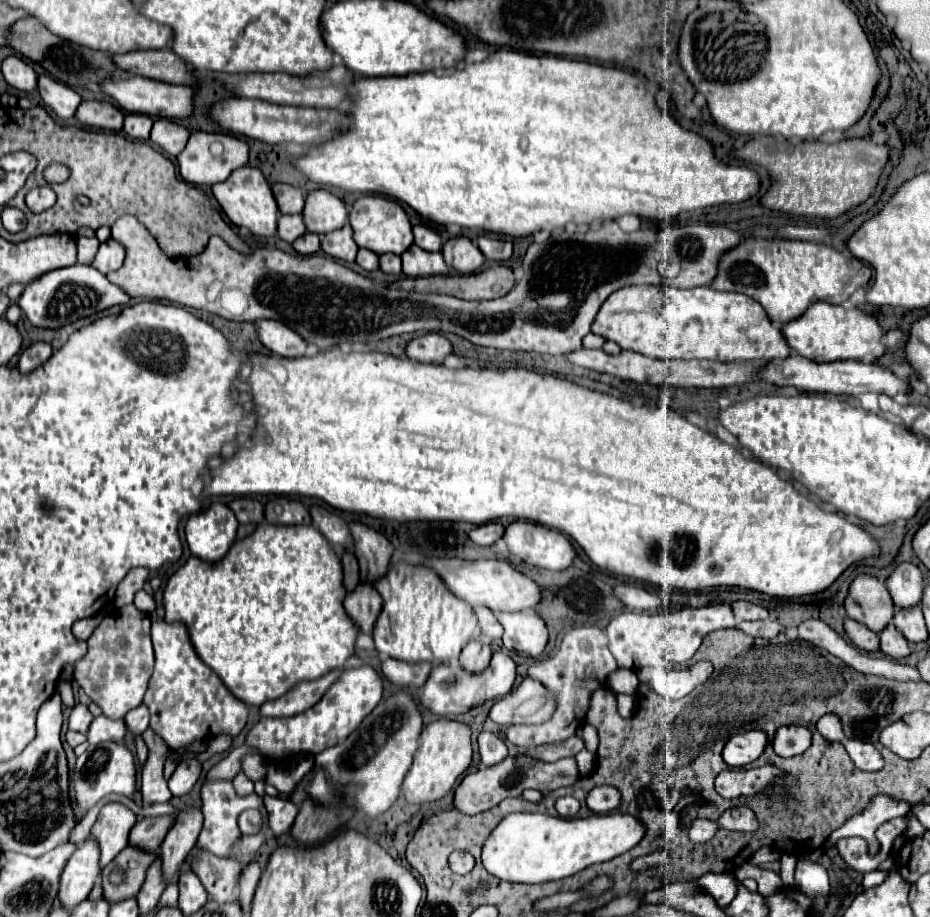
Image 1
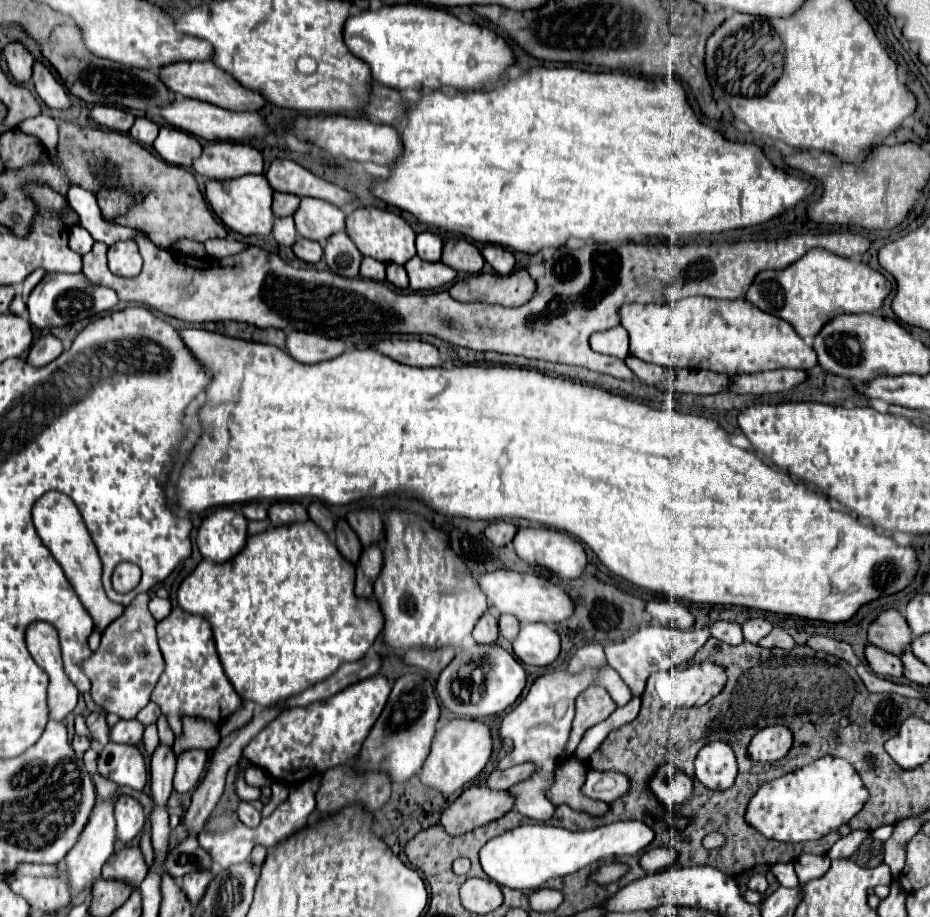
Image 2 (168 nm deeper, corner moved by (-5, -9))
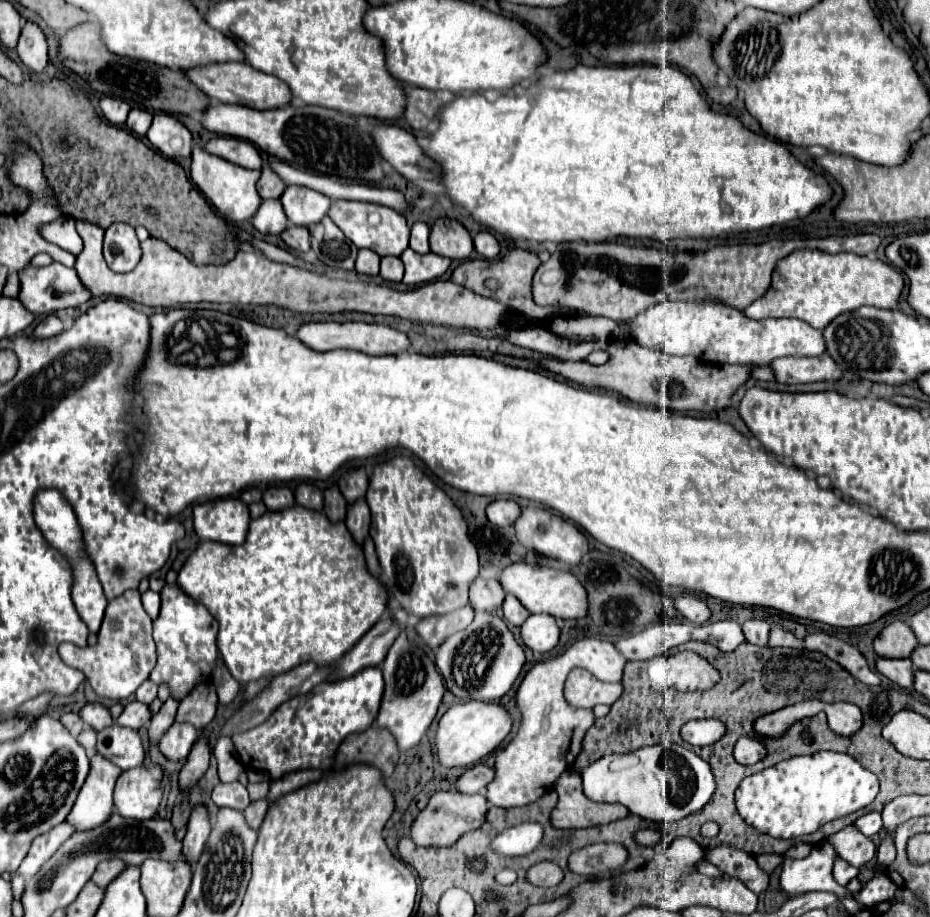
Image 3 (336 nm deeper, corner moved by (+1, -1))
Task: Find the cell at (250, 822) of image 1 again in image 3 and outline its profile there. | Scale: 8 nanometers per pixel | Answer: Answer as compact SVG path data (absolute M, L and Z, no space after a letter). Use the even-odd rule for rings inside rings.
M233 782L233 784L217 784L213 788L213 794L211 794L213 802L223 808L235 808L239 812L243 812L251 800L249 800L249 794L247 794L247 788L241 784L241 782Z

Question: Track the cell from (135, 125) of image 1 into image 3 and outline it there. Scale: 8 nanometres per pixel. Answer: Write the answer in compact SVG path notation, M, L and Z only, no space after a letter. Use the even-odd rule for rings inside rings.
M135 108L135 110L129 112L129 118L127 118L125 126L127 126L131 132L135 132L135 134L145 136L147 130L149 130L149 126L151 126L151 120L153 120L153 114L151 114L151 112Z

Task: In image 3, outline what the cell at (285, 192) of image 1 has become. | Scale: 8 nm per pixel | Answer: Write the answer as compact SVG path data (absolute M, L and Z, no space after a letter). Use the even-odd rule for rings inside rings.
M263 166L263 170L261 170L261 178L259 178L259 182L257 182L257 192L259 192L259 196L263 198L263 200L269 200L269 198L273 198L273 200L277 200L283 192L285 192L285 184L283 184L283 180L279 180L279 176L275 174L275 172L271 172L267 166Z

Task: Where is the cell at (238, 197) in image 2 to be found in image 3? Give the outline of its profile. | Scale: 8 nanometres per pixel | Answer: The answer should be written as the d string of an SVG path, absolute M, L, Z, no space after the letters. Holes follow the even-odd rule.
M195 148L191 154L190 179L197 189L213 204L213 208L229 222L245 222L255 216L259 210L261 198L257 194L257 180L261 170L247 170L235 164L227 164L227 160L207 154L205 150Z

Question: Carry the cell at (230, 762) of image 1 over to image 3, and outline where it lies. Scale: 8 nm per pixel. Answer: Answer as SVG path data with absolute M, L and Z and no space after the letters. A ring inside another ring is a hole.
M95 754L91 758L89 776L77 796L73 810L67 816L67 822L75 830L95 830L103 826L113 814L113 786L121 774L121 768Z

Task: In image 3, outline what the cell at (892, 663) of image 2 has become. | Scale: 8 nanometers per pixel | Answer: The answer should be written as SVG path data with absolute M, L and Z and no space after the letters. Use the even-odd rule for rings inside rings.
M877 656L875 660L877 672L887 676L891 682L899 684L905 690L913 688L913 664L909 658L905 660L891 660L891 658L881 658Z

